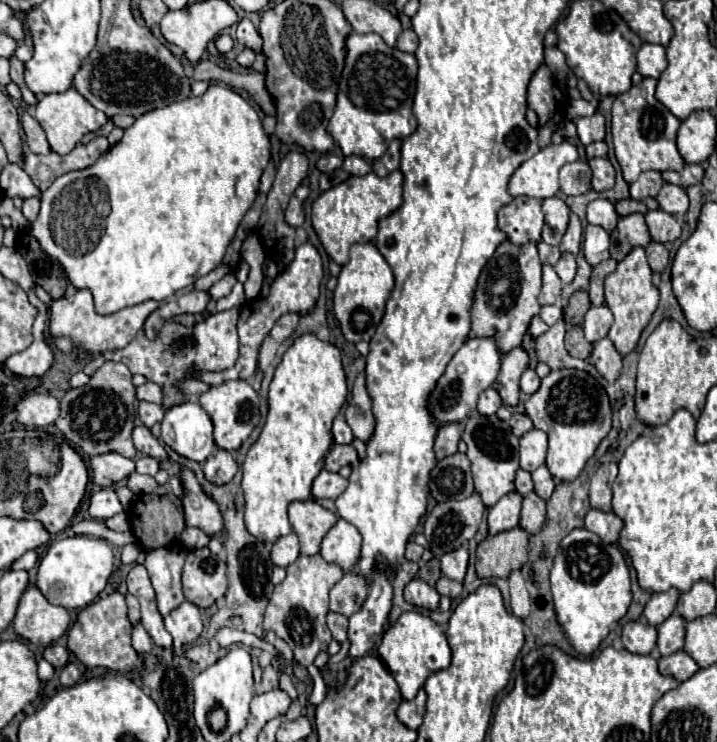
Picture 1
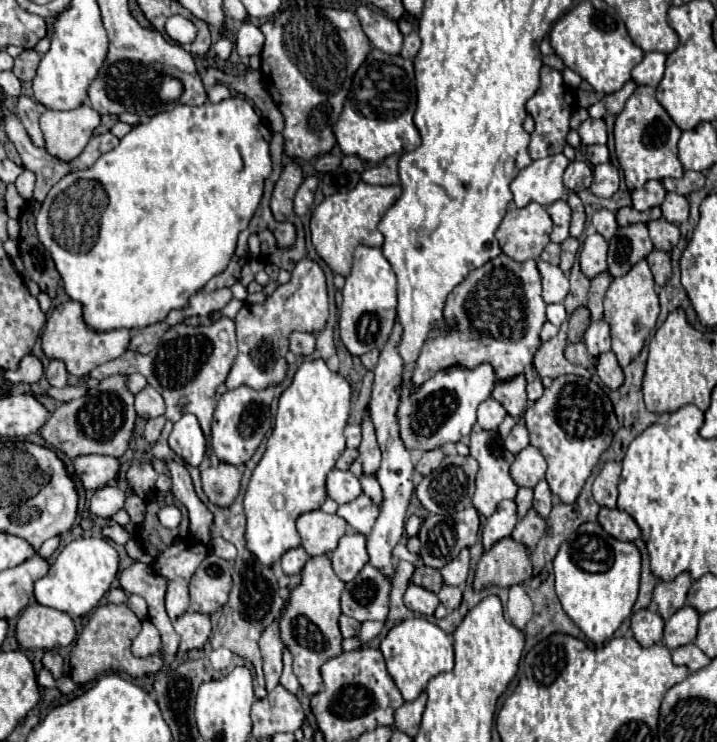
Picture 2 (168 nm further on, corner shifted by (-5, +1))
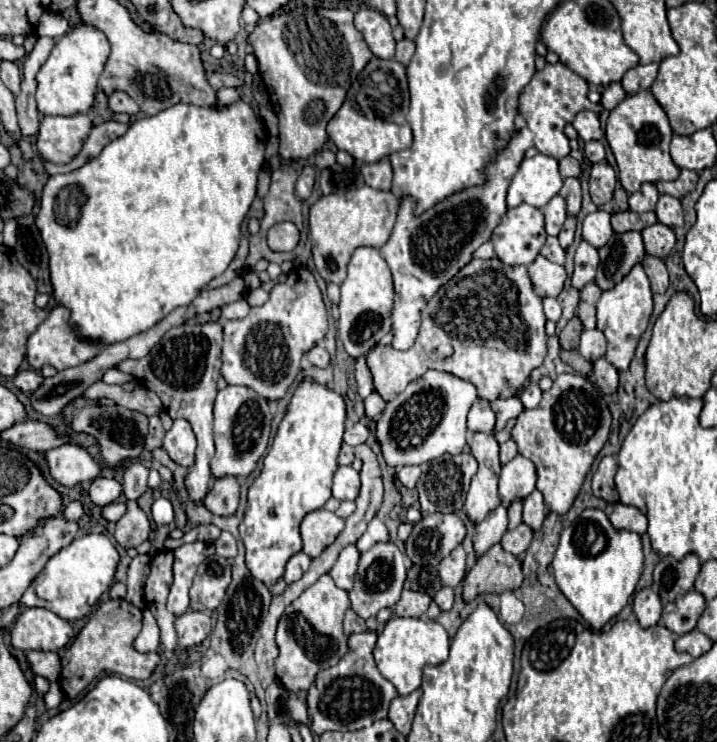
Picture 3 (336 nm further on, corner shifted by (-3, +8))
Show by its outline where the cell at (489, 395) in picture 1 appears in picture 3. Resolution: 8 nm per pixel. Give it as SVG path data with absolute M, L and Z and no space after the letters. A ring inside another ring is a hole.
M477 400L469 414L467 414L467 430L473 434L473 432L485 432L485 434L491 434L493 432L493 426L495 426L495 414L489 406L489 402L485 400Z

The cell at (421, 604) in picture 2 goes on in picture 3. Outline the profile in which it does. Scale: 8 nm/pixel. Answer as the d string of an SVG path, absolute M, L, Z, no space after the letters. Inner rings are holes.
M403 590L399 602L393 608L393 612L399 618L417 618L417 616L423 616L427 612L429 602L431 602L431 598L427 594L413 592L413 590Z

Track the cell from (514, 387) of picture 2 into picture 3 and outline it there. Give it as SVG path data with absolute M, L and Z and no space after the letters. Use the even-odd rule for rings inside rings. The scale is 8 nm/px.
M517 396L507 398L507 400L495 400L495 402L491 402L491 408L493 408L495 416L497 416L493 434L499 432L499 430L503 430L505 424L507 424L511 418L517 418L517 416L523 412L523 404L521 404L521 400L519 400Z

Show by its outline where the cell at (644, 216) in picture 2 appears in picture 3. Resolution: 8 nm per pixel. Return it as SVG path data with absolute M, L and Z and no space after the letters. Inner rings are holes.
M619 212L619 214L613 214L611 216L611 226L615 232L629 232L629 230L637 230L641 232L643 230L643 222L639 220L639 214L637 212Z

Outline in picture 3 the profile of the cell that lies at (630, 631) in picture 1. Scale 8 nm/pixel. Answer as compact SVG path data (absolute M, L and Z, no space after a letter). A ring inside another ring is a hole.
M643 588L635 594L633 612L635 612L635 616L643 628L655 626L661 618L661 612L663 612L661 598L657 596L657 592L653 588Z

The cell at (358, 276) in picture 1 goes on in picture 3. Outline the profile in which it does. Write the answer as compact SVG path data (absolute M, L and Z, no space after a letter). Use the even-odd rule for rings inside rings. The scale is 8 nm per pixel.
M357 248L349 262L347 278L341 284L339 302L339 338L345 352L359 360L365 356L389 330L391 330L391 310L393 310L393 278L387 262L377 248Z

